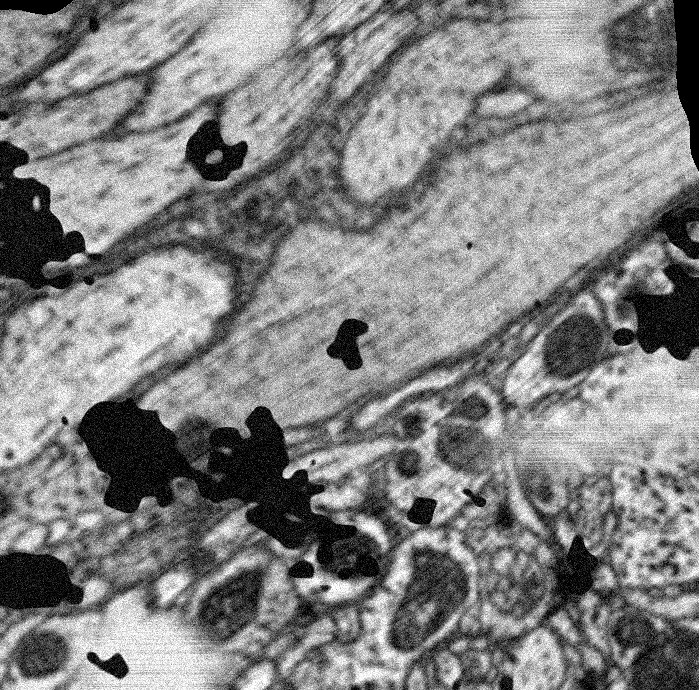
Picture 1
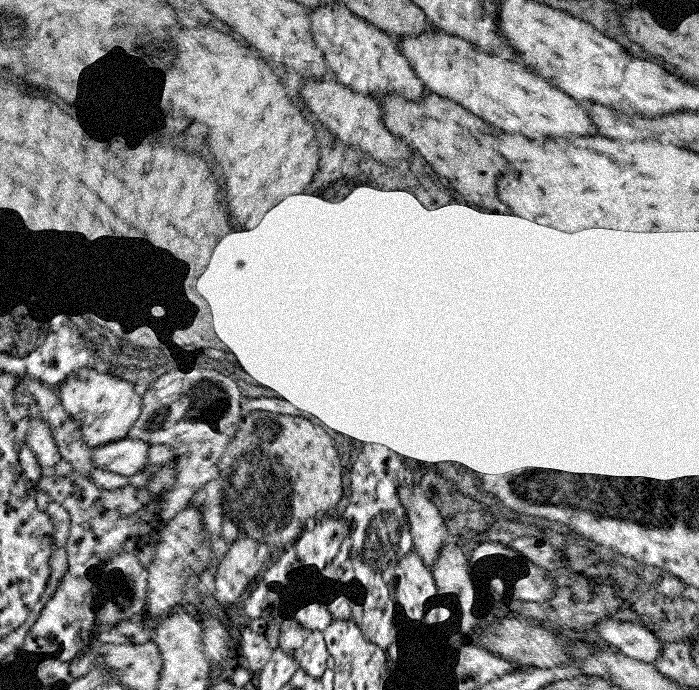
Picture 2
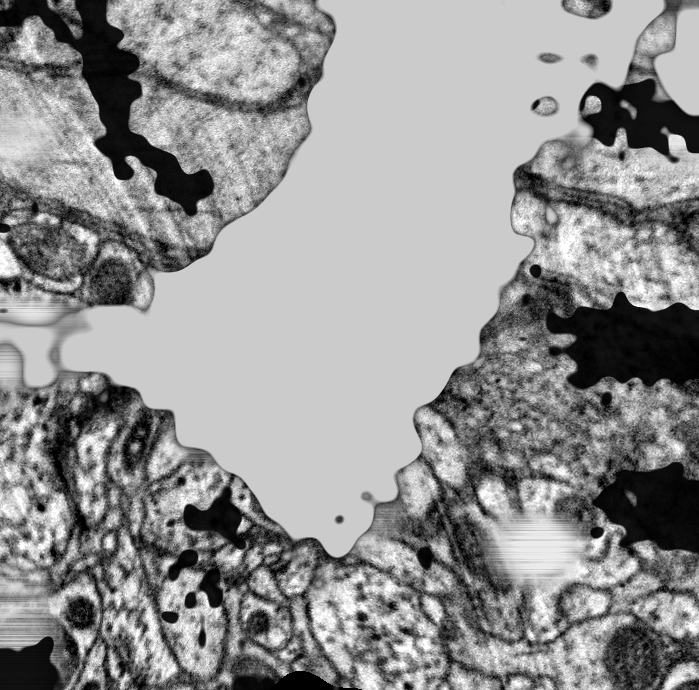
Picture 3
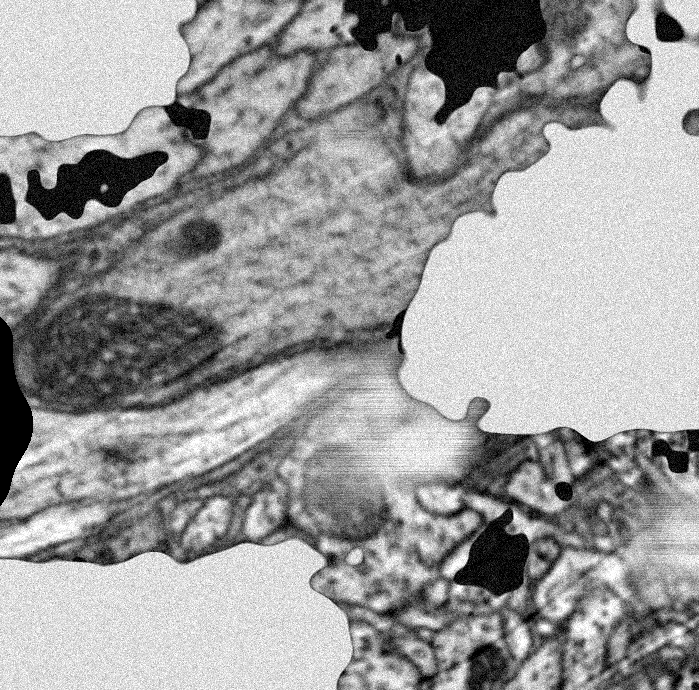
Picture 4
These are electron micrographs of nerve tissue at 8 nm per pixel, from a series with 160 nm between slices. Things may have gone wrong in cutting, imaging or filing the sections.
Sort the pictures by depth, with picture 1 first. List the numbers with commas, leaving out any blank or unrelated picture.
1, 3, 2, 4

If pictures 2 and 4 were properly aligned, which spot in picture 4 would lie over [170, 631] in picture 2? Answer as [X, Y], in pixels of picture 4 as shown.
[592, 550]

